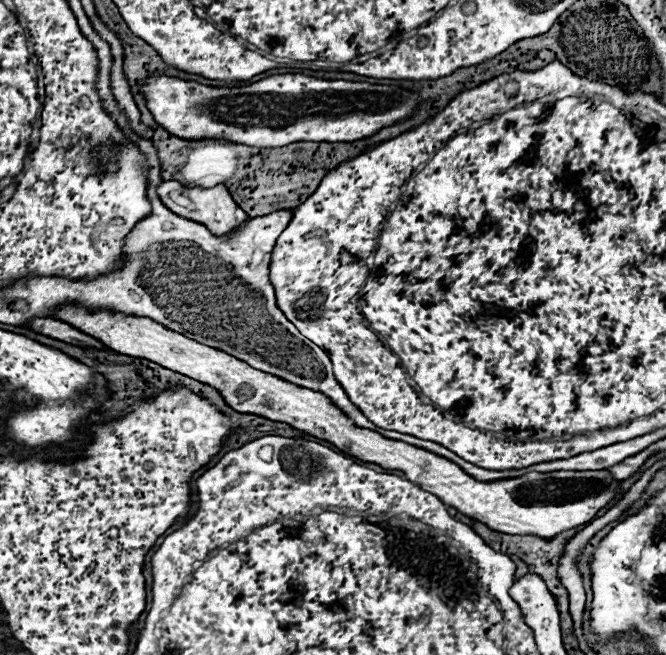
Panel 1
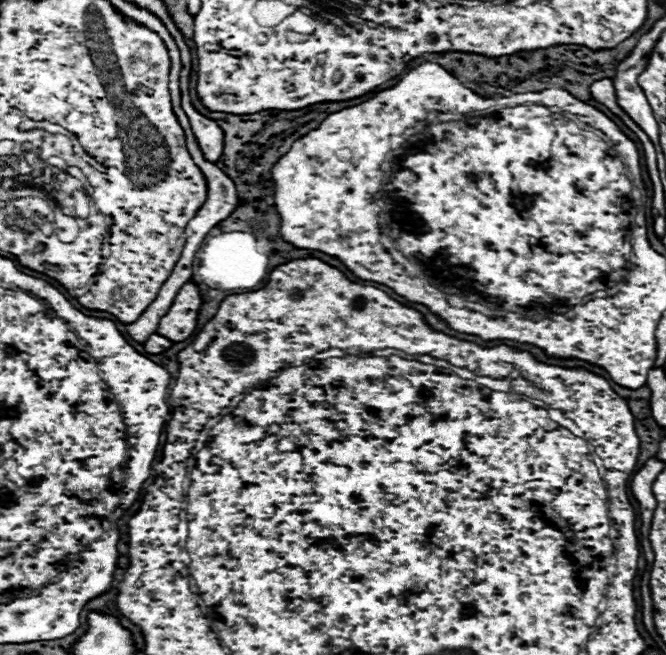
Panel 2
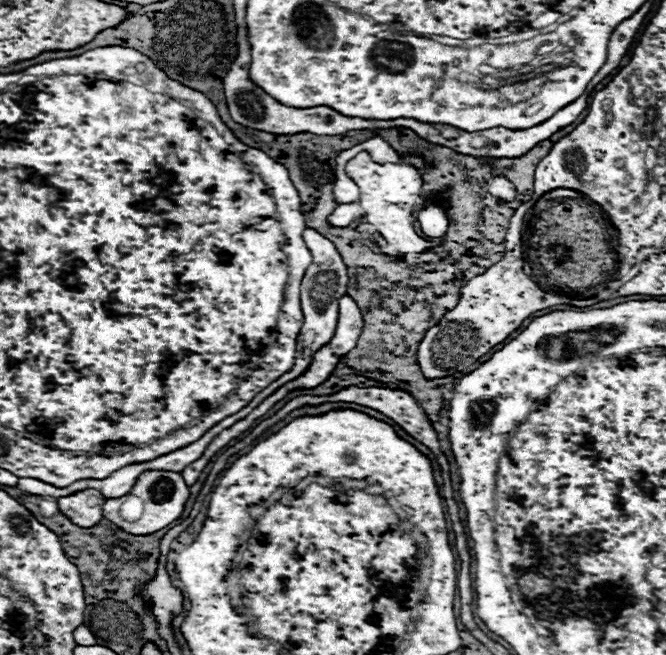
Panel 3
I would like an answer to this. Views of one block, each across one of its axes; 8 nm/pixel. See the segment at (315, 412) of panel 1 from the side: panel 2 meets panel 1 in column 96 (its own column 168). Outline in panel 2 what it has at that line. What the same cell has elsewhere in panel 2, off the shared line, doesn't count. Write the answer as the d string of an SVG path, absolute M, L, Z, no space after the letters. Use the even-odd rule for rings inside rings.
M194 282L184 284L184 288L178 292L172 308L162 316L156 334L166 336L172 342L186 340L196 330L198 310L200 310L202 298Z

